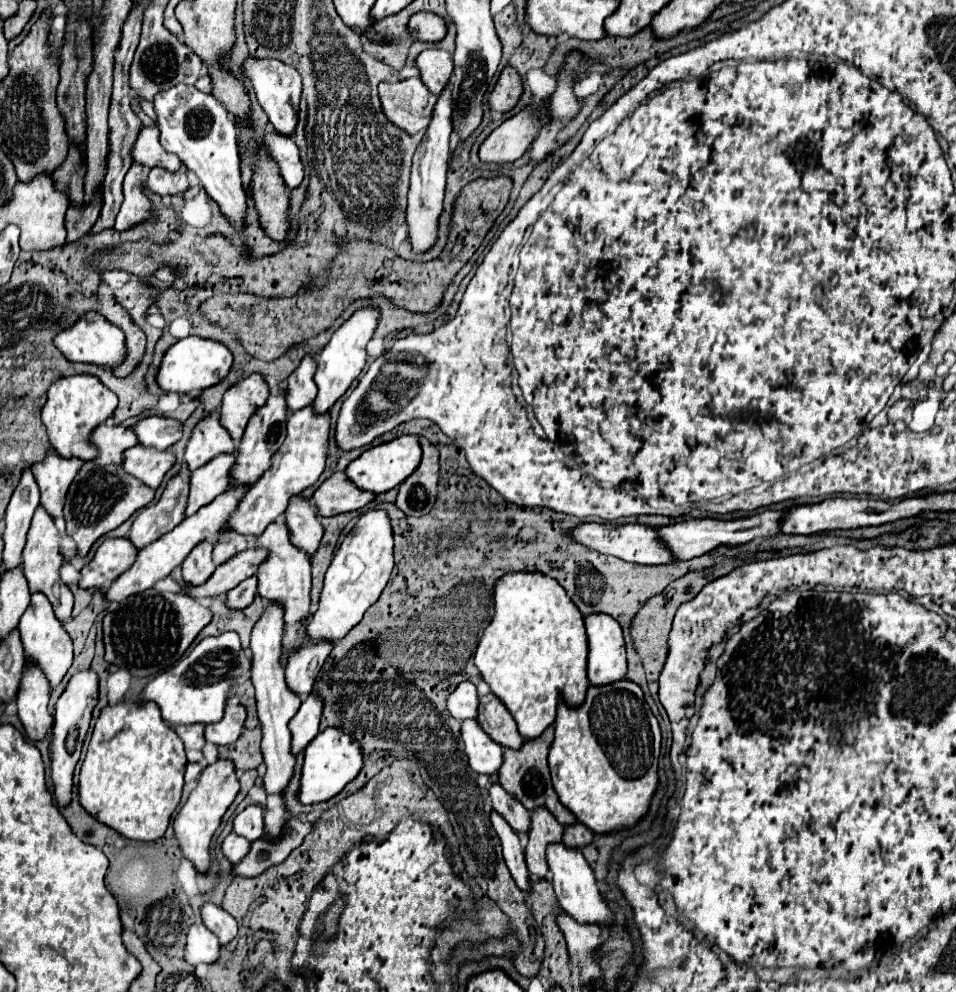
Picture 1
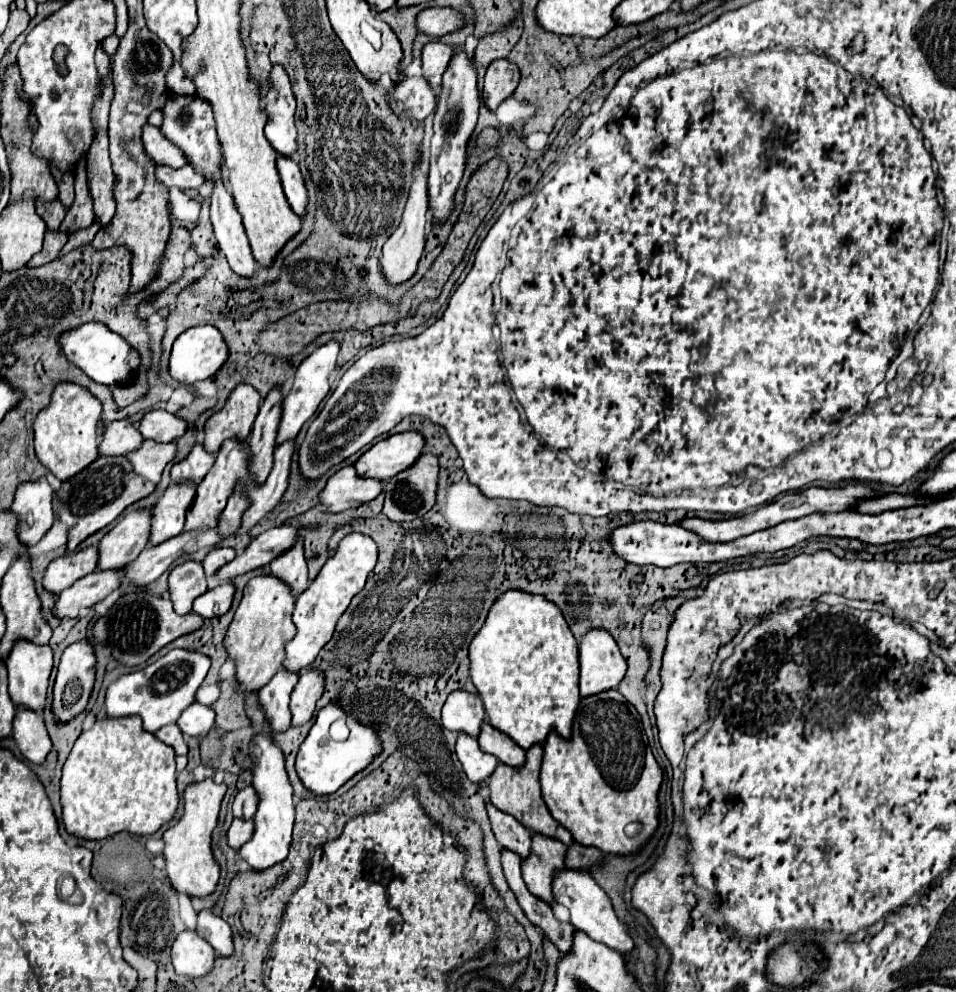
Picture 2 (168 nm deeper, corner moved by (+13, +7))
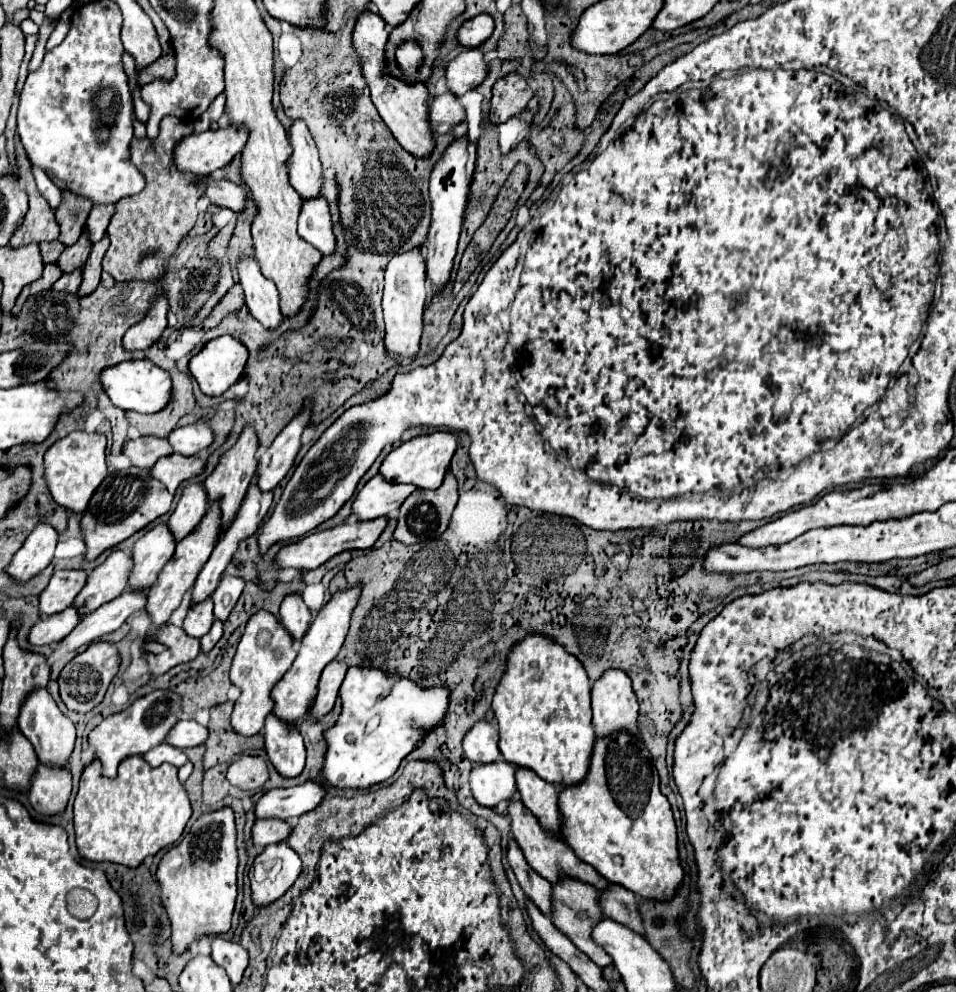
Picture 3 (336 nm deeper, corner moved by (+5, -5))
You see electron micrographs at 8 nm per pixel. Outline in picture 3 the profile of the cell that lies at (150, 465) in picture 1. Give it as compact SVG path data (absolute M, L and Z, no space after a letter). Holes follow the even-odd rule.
M178 453L166 455L156 461L156 465L150 469L152 477L156 477L160 483L166 485L166 489L174 495L178 485L190 477L200 475L204 469L204 461L198 457L184 457Z

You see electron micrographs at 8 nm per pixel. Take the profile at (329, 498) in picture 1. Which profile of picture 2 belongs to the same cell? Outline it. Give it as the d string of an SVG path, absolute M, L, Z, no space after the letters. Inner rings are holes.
M348 465L328 479L324 491L320 493L320 501L332 513L340 513L376 499L380 491L382 491L380 479L358 477L356 469Z

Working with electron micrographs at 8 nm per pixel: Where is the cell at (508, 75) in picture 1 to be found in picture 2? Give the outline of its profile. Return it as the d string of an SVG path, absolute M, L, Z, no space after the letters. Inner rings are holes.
M496 59L494 63L490 63L482 89L482 99L486 107L490 111L496 111L496 107L514 93L518 81L520 81L520 71L508 59Z

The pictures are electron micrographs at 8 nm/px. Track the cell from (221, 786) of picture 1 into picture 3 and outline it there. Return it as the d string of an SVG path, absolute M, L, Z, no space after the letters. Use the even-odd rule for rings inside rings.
M230 807L202 813L190 833L162 857L156 877L172 923L174 953L186 951L202 935L220 935L230 929L236 903L236 869L236 825Z

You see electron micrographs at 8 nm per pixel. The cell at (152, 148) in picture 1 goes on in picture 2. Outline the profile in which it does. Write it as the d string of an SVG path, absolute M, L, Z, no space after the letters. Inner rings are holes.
M144 125L142 141L144 141L146 153L158 165L168 165L172 169L180 169L180 167L184 167L188 163L188 157L172 141L168 141L168 137L164 137L158 127Z

